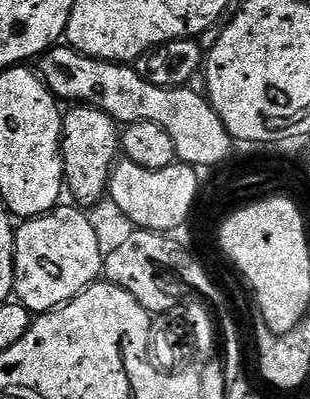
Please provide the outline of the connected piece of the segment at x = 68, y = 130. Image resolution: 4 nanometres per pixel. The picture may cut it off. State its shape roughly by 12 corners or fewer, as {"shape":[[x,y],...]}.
{"shape":[[97,107],[63,116],[63,177],[91,209],[108,194],[121,127]]}

